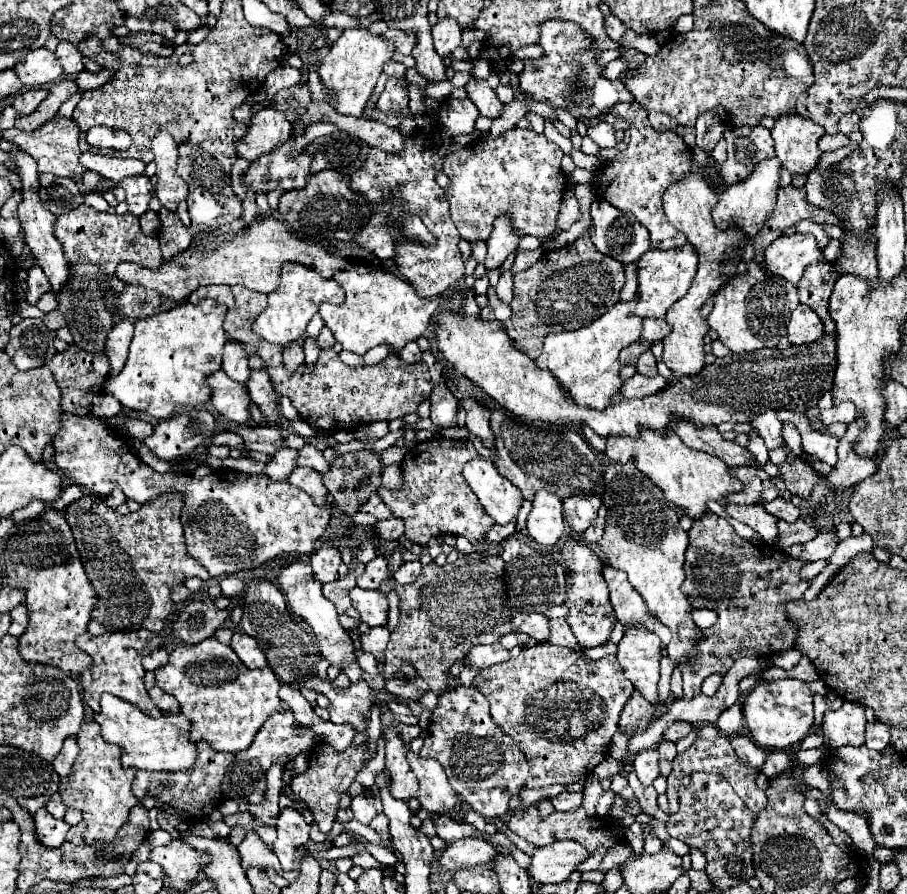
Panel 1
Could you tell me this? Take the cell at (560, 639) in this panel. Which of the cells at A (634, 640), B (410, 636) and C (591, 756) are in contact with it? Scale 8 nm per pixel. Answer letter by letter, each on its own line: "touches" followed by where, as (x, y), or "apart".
A: apart
B: touches (549, 630)
C: touches (561, 645)

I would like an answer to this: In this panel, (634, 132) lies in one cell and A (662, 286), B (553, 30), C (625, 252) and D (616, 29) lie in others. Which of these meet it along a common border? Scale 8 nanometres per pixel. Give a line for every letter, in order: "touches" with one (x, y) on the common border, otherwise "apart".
A: touches (668, 248)
B: touches (622, 102)
C: touches (628, 212)
D: apart

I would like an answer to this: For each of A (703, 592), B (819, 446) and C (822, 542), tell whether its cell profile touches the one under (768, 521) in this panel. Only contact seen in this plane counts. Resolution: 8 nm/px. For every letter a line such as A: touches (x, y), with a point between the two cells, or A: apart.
A: touches (768, 544)
B: apart
C: apart

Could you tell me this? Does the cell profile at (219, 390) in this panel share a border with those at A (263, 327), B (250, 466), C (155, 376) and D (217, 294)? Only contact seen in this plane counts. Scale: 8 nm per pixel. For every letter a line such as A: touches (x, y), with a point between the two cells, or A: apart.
A: apart
B: apart
C: touches (209, 385)
D: apart

